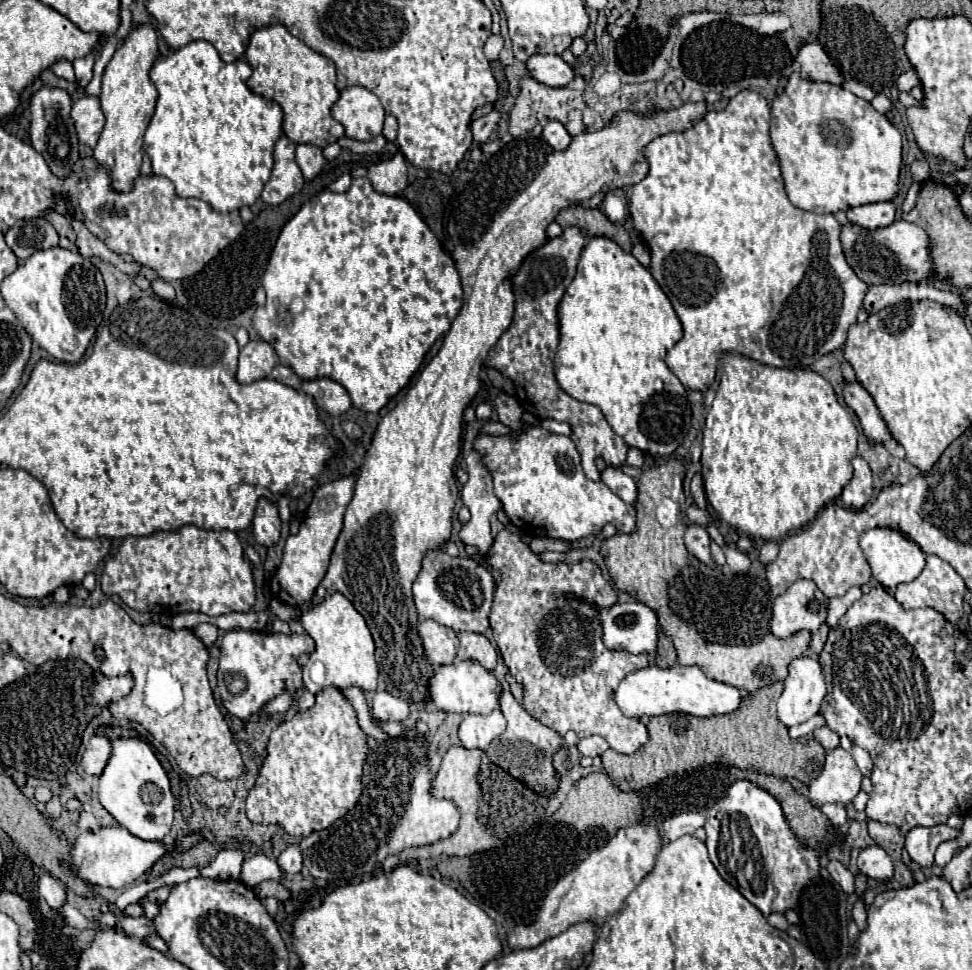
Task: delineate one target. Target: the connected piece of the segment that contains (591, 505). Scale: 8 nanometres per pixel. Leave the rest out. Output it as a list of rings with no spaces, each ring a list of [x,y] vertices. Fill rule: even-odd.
[[[537,425],[525,429],[519,439],[477,437],[475,449],[485,455],[485,465],[493,471],[495,495],[501,499],[503,511],[525,535],[577,541],[599,533],[607,523],[615,523],[623,533],[635,529],[635,507],[623,503],[603,481],[585,477],[581,457],[567,435],[549,433]]]

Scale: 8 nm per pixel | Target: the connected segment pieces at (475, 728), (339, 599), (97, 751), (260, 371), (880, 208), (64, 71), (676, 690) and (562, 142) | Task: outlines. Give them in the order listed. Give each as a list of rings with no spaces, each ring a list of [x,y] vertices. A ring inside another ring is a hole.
[[[499,709],[491,715],[467,715],[459,725],[459,741],[465,749],[487,749],[503,731],[505,719]]]
[[[335,593],[317,607],[303,611],[299,623],[317,645],[315,653],[311,653],[309,661],[303,667],[303,683],[311,693],[317,694],[329,685],[335,685],[339,689],[359,687],[363,691],[375,691],[379,677],[375,644],[365,625],[365,619],[357,613],[351,601],[347,601],[341,593]]]
[[[91,737],[85,753],[83,753],[83,769],[87,775],[101,775],[105,765],[111,759],[111,741],[105,737]]]
[[[249,341],[239,353],[239,367],[237,367],[237,381],[239,383],[253,383],[263,379],[271,373],[277,365],[275,349],[265,341]]]
[[[891,201],[859,205],[859,207],[853,207],[847,211],[847,219],[865,229],[879,229],[879,227],[887,227],[895,221],[895,207]]]
[[[59,59],[55,65],[51,65],[51,71],[53,71],[55,75],[59,75],[59,77],[67,79],[67,81],[75,81],[73,67],[71,67],[71,63],[69,63],[69,61],[65,61],[65,59]]]
[[[649,665],[645,669],[629,673],[613,693],[615,703],[623,711],[625,717],[641,719],[641,717],[657,717],[665,713],[691,713],[697,717],[725,715],[739,707],[741,693],[739,689],[709,679],[699,667],[683,667],[673,665],[669,669],[661,669],[659,665]]]
[[[547,121],[543,127],[543,139],[555,149],[555,151],[563,151],[569,147],[571,137],[565,131],[565,127],[559,121]]]

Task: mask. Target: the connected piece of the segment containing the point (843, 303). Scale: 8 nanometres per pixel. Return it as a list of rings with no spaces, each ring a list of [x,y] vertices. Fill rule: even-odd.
[[[743,89],[733,99],[729,99],[723,111],[709,111],[695,127],[691,127],[685,133],[669,133],[651,141],[643,153],[649,159],[649,173],[641,183],[627,189],[627,201],[629,201],[633,227],[643,235],[645,245],[649,247],[649,253],[651,253],[649,271],[655,277],[655,281],[661,285],[665,295],[671,299],[677,311],[677,317],[681,319],[681,325],[683,325],[683,339],[675,343],[673,349],[667,351],[665,363],[677,375],[677,379],[683,383],[685,389],[705,393],[715,380],[714,363],[717,363],[721,353],[727,353],[727,351],[745,355],[763,365],[795,369],[795,367],[813,365],[823,355],[833,353],[835,349],[843,347],[847,339],[847,329],[853,323],[857,323],[857,311],[861,309],[863,297],[869,287],[853,273],[853,269],[845,261],[843,247],[839,241],[841,225],[835,219],[835,215],[809,213],[809,211],[793,207],[791,201],[787,199],[787,193],[783,191],[779,163],[777,163],[775,151],[771,147],[771,139],[769,139],[769,105],[763,95]]]

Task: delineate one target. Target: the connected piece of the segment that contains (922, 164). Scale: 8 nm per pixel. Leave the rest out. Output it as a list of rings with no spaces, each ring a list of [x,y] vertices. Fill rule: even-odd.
[[[926,159],[916,160],[910,167],[914,182],[922,182],[928,179],[931,175],[929,162]]]

